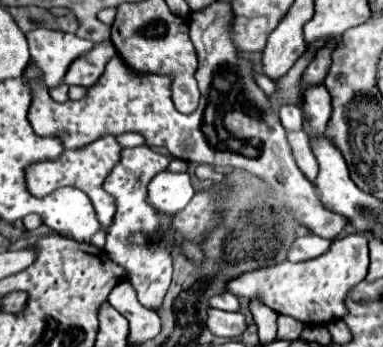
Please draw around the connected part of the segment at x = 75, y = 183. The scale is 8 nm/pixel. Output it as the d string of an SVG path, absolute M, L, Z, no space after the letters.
M105 134L101 138L97 138L95 142L83 146L83 148L77 148L77 150L63 150L63 154L55 160L43 160L43 162L35 162L31 164L27 170L25 170L25 176L27 176L27 188L31 194L35 194L37 198L43 198L51 192L55 192L57 188L63 188L63 186L73 186L73 188L79 188L83 190L91 202L93 202L93 208L97 212L97 218L99 218L99 224L101 224L101 230L97 232L97 236L91 238L91 242L99 248L105 246L105 236L107 236L107 228L111 226L113 222L113 216L115 216L115 200L111 198L109 192L103 190L103 182L105 178L109 176L109 172L119 164L121 160L121 146L117 142L117 136L113 134Z

